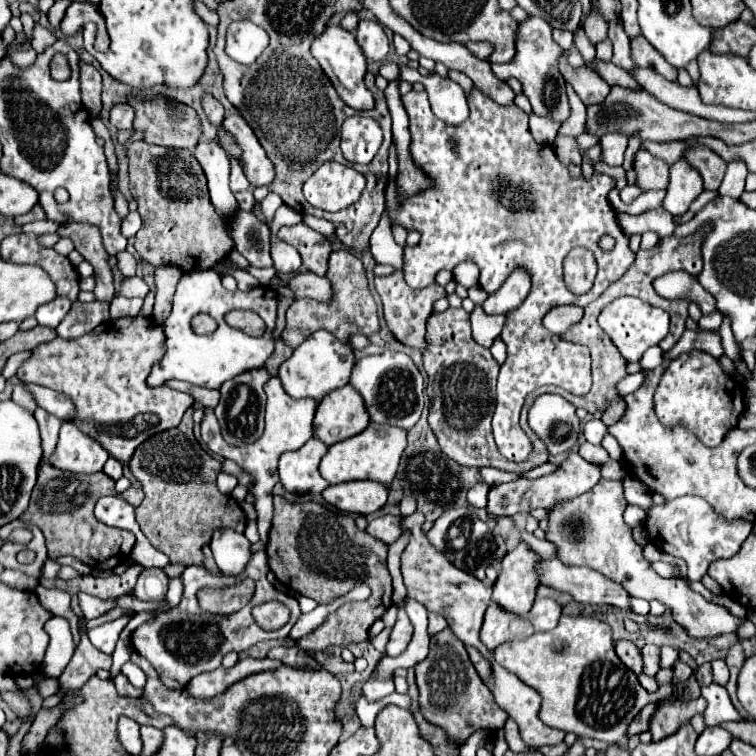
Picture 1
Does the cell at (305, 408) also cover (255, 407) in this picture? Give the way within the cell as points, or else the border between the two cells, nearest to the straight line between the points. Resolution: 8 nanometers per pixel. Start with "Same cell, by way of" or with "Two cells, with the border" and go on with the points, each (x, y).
Two cells, with the border (213, 409), (227, 444), (231, 446), (246, 446), (256, 442), (263, 435), (266, 424), (267, 395), (264, 391), (264, 385), (272, 377)

